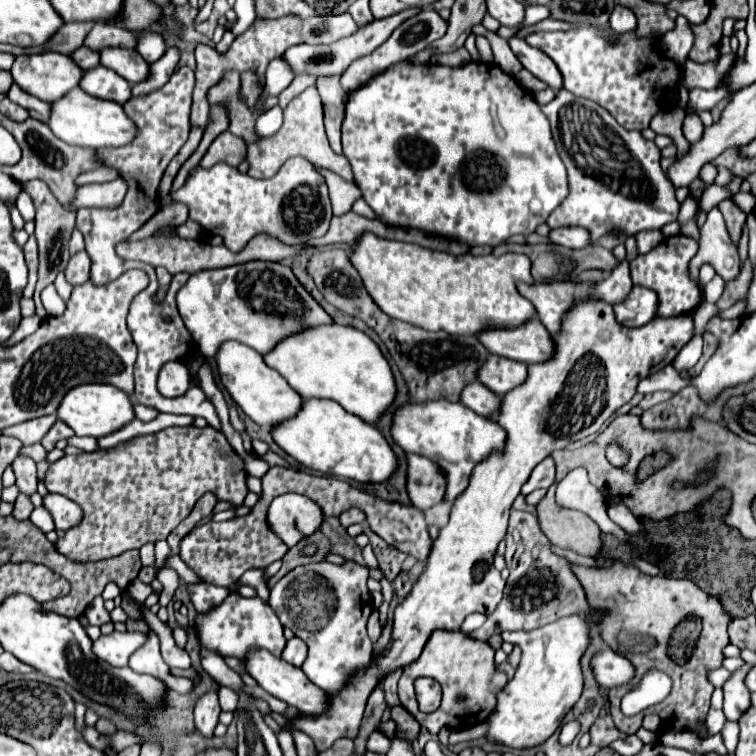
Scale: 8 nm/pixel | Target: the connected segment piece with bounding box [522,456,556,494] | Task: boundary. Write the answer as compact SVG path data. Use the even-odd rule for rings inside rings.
M552 456L544 458L530 474L530 480L522 486L522 494L530 494L536 488L550 488L554 484L554 470L556 464L552 460Z

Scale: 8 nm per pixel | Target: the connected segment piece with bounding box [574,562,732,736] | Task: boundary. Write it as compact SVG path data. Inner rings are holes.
M616 562L610 568L574 566L574 572L586 590L588 604L594 608L608 610L608 614L602 620L602 632L600 632L604 642L614 652L626 656L636 666L636 678L632 684L622 686L622 688L612 688L608 692L610 714L614 718L614 724L620 732L630 732L630 718L624 718L624 714L620 712L620 700L626 692L632 690L636 680L642 680L642 676L648 670L656 668L656 670L666 672L674 682L670 696L658 706L660 710L656 708L656 716L660 716L662 726L666 726L668 722L668 730L676 730L676 732L688 730L688 732L696 732L698 736L704 736L708 732L706 714L710 710L710 696L714 692L714 686L708 682L708 672L722 666L722 660L724 660L722 650L730 642L728 624L732 616L726 612L724 604L716 596L706 594L692 580L674 580L664 574L648 576L648 574L638 572L638 568L630 564L626 566L624 564L620 566L620 564L622 562ZM688 616L704 618L702 620L704 628L702 628L702 634L700 634L700 640L696 644L692 658L688 660L688 664L680 666L670 658L668 642L670 642L674 628ZM618 628L620 628L620 634L624 636L617 636Z

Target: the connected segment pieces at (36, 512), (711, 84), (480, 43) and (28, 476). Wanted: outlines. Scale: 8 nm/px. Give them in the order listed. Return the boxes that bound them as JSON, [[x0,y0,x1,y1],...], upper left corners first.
[[29,506,55,533],[682,52,734,88],[476,36,494,62],[12,456,38,496]]

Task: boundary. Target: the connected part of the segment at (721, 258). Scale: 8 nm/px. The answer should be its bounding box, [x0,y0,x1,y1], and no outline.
[689,208,738,280]

